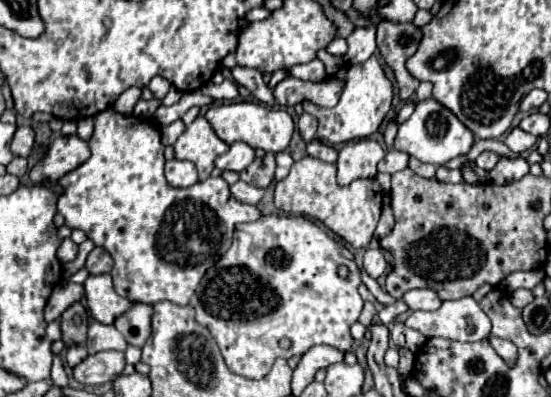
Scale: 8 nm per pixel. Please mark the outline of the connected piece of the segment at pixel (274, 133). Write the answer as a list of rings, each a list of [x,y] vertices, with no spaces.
[[[238,102],[238,104],[222,104],[222,106],[210,106],[206,112],[206,120],[214,128],[216,136],[224,140],[226,144],[234,142],[246,142],[252,148],[262,150],[286,150],[294,132],[294,122],[288,112],[284,110],[272,110],[262,104],[254,102]]]

